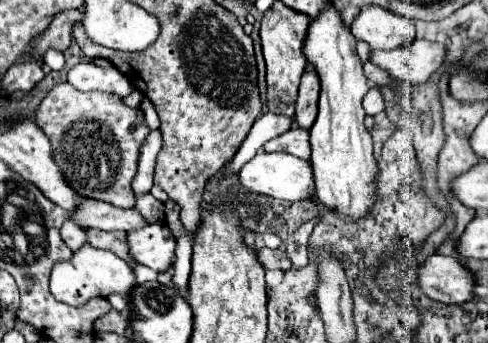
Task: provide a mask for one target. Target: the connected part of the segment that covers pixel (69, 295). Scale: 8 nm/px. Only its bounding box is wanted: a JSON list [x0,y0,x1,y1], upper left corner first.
[49,244,137,306]

